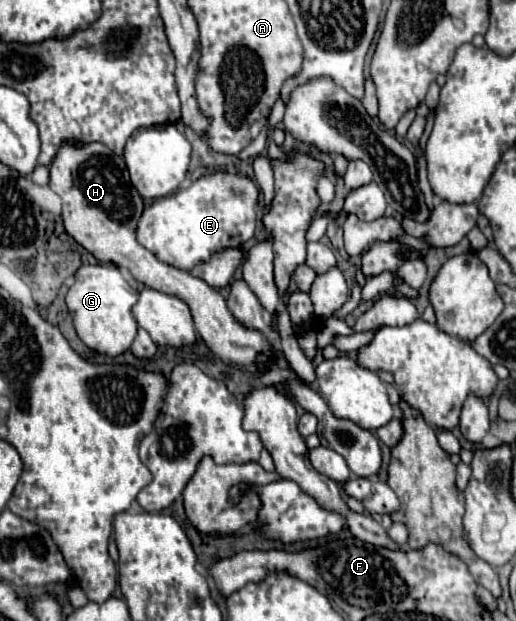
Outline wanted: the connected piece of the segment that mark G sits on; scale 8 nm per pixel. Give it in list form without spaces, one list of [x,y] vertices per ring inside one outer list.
[[[84,264],[74,274],[74,284],[66,294],[66,304],[74,320],[74,328],[80,340],[102,354],[118,356],[132,348],[132,340],[138,334],[138,324],[132,316],[132,306],[138,302],[140,283],[128,284],[120,268],[114,264]]]

